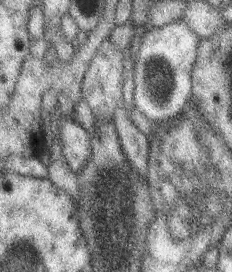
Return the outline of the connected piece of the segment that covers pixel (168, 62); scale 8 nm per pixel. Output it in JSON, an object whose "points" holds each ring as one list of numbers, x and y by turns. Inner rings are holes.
{"points":[[178,19,159,28,147,27,146,32,142,34,133,63,133,84,135,88,132,91,132,104,149,121,168,121,186,111,186,105,188,105,188,100,191,98,191,72,196,58,198,40,198,36]]}

